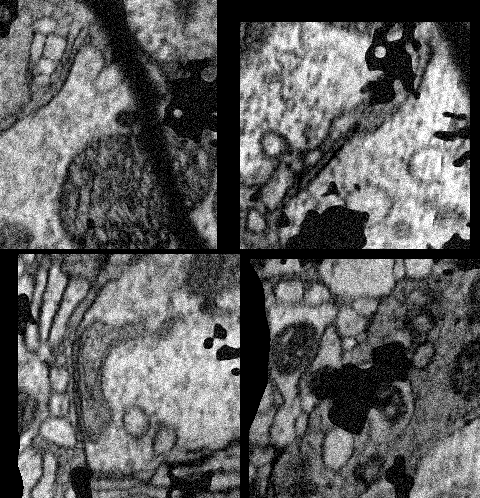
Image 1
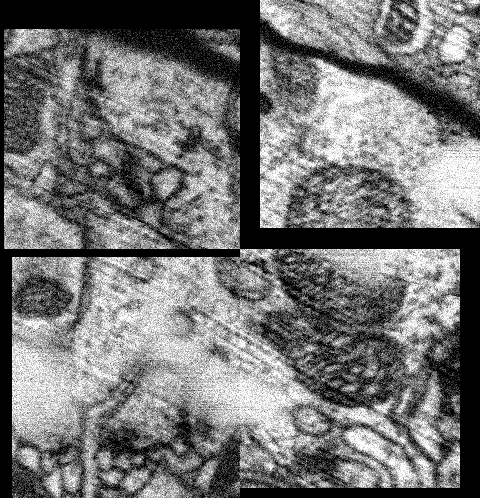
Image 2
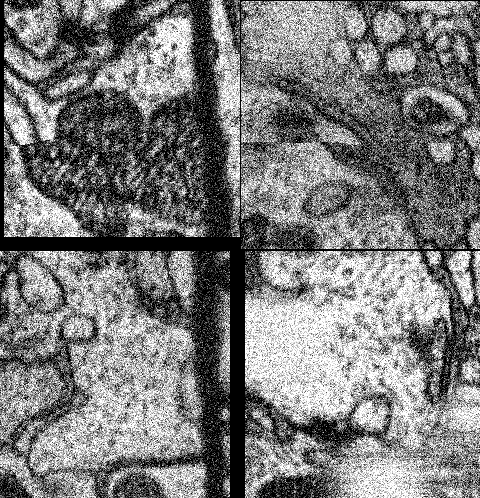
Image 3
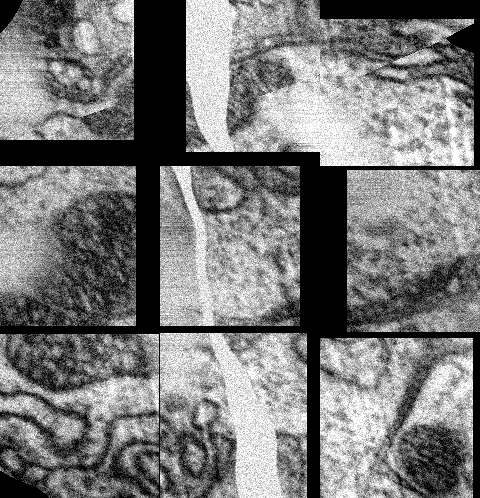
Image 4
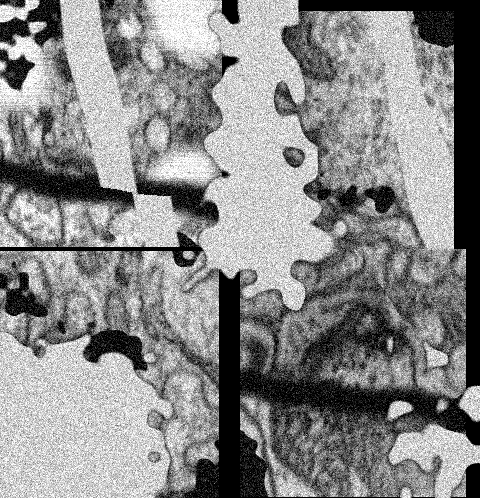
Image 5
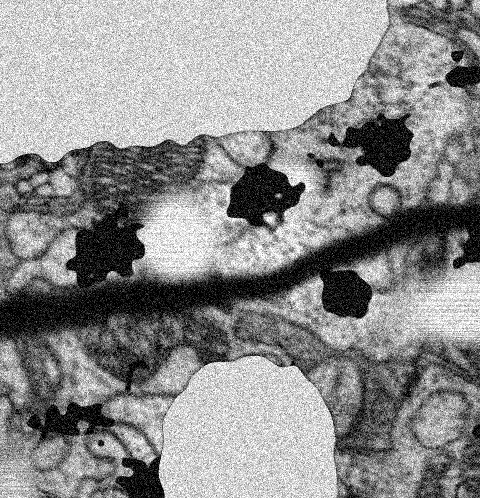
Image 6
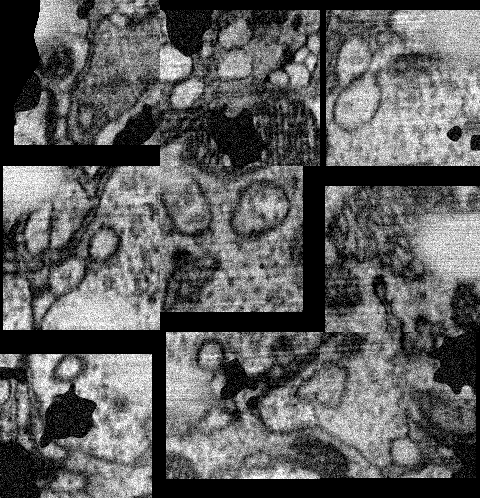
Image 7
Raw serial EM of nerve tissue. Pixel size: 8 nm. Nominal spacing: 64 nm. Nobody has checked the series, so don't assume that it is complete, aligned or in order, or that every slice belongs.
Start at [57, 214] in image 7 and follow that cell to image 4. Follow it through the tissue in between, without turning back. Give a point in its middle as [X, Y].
[434, 35]

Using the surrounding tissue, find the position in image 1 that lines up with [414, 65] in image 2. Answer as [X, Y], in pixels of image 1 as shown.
[419, 377]

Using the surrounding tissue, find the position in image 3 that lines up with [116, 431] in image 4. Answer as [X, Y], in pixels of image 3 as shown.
[11, 257]

